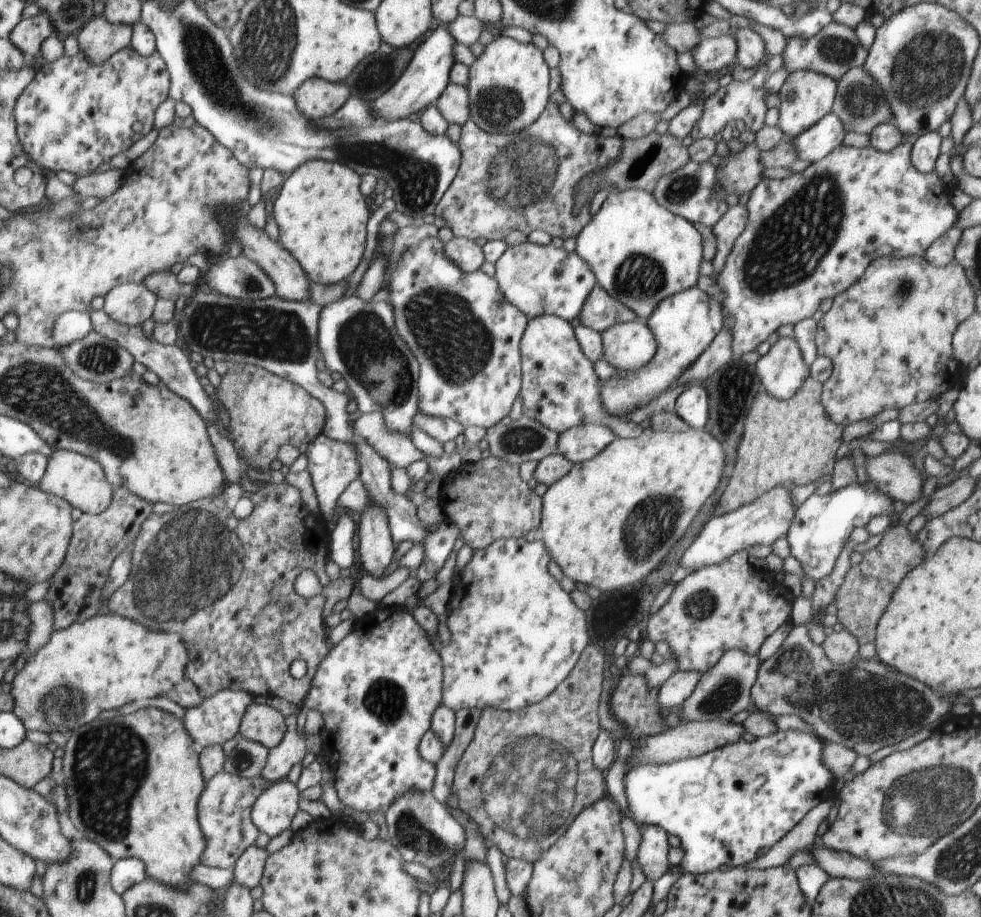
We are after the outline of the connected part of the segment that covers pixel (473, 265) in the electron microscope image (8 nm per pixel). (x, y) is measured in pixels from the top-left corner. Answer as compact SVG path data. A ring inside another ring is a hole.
M453 237L445 245L445 254L467 273L480 270L485 262L481 243L467 238Z

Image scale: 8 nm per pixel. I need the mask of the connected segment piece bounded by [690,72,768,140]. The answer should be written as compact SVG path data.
M758 72L754 74L748 81L732 80L731 83L722 84L716 90L715 94L712 94L706 102L704 102L704 112L698 119L698 122L694 124L694 128L690 131L691 138L696 140L698 138L718 138L720 132L728 126L728 124L734 124L738 120L744 122L747 129L756 133L764 124L764 115L767 111L766 102L764 102L764 90L765 90L765 78Z

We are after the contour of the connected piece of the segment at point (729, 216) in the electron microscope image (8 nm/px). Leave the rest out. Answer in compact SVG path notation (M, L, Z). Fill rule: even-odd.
M737 204L729 207L726 214L712 226L714 238L716 238L716 256L712 261L714 277L718 276L726 264L726 258L734 246L734 241L742 234L748 222L748 210L746 205Z

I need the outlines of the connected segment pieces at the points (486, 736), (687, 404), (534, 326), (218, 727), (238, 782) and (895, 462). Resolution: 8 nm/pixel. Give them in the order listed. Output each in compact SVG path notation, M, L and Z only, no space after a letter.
M588 643L588 646L584 648L576 666L572 668L570 674L562 681L562 684L550 694L546 696L544 700L527 706L524 710L517 710L516 712L506 712L506 710L500 710L495 708L485 708L479 718L477 730L473 736L472 742L468 745L468 748L462 754L454 768L454 782L452 782L452 793L458 797L459 809L462 812L466 812L476 824L478 824L478 830L484 837L484 840L492 846L498 846L498 850L507 859L518 858L518 860L526 860L526 862L532 862L534 864L546 850L550 848L567 830L570 830L571 822L579 815L581 810L590 806L596 802L602 796L607 795L604 776L602 772L594 766L592 762L592 750L594 742L598 738L600 732L600 714L598 714L598 708L600 708L600 696L602 694L602 681L605 680L607 674L604 670L606 662L604 661L603 651L599 649L595 644Z
M701 384L687 387L674 406L676 416L694 429L703 429L708 422L708 394Z
M542 315L530 318L526 324L526 330L520 340L522 355L522 386L520 398L522 398L522 412L528 418L534 418L542 422L542 426L550 428L562 434L564 430L583 424L604 425L612 429L612 432L620 438L636 438L644 429L638 423L625 422L614 418L600 400L600 379L594 372L594 363L586 358L578 339L574 334L574 327L570 321L556 315Z
M221 690L213 697L203 699L200 706L186 710L182 722L185 723L185 728L193 737L194 742L198 742L200 748L222 745L226 740L230 740L238 734L238 728L243 721L242 716L244 716L244 712L248 712L250 702L252 702L252 698L246 691Z
M223 770L214 778L207 780L207 783L200 798L201 829L208 839L208 848L201 857L201 864L230 869L260 836L260 831L252 819L252 810L256 807L256 802L260 800L264 789L268 787L268 782L261 776L245 779Z
M886 451L878 456L866 456L869 482L882 494L910 505L922 496L922 476L912 458Z

